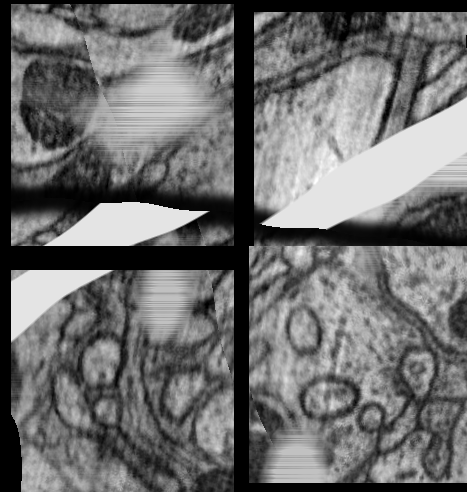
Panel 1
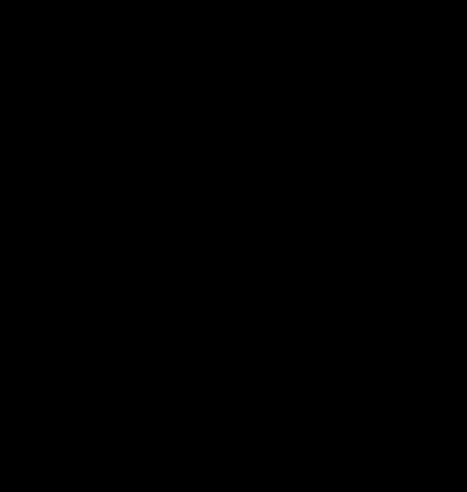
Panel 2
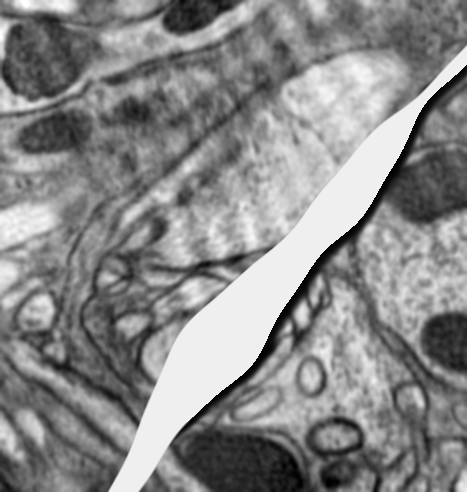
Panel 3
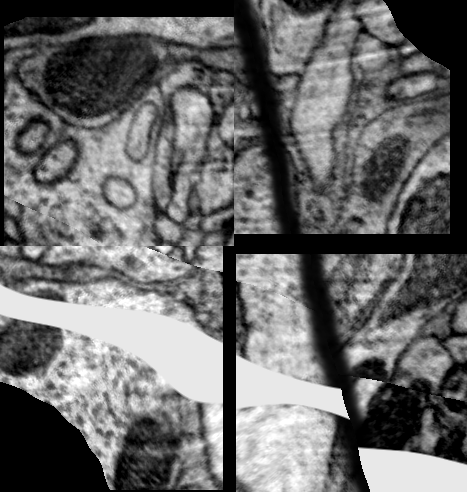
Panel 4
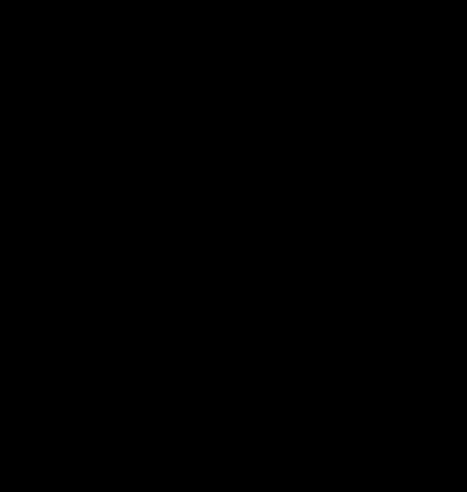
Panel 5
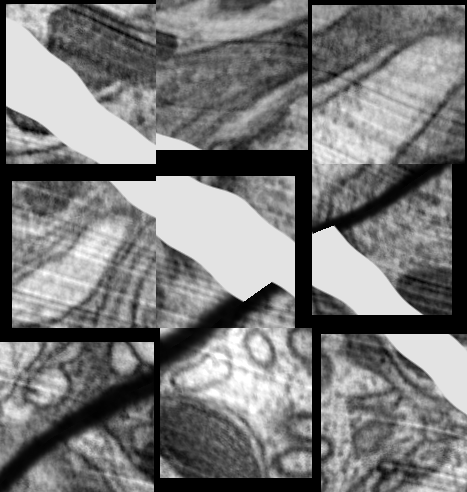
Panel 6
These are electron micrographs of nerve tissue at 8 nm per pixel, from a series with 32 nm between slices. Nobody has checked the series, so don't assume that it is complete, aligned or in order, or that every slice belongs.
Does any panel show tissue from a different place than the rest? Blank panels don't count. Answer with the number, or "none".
none

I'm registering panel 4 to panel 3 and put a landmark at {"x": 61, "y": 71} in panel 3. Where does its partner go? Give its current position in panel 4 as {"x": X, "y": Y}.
{"x": 417, "y": 227}

